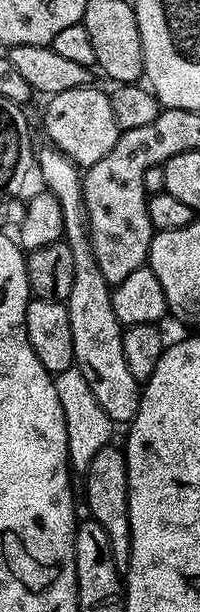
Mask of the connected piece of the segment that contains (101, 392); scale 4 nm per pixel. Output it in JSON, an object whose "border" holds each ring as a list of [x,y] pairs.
{"border":[[[46,148],[38,150],[37,173],[43,176],[47,184],[44,185],[46,192],[52,193],[57,203],[61,203],[63,241],[69,251],[73,251],[73,288],[69,290],[65,304],[69,311],[69,331],[73,331],[74,368],[85,375],[89,391],[93,391],[97,403],[101,403],[101,411],[109,415],[112,423],[130,423],[137,415],[141,383],[133,379],[129,363],[125,363],[124,326],[119,324],[117,315],[113,315],[112,286],[105,275],[101,275],[101,267],[97,267],[97,255],[93,255],[91,228],[83,194],[83,173],[80,166],[73,164],[60,149]]]}

